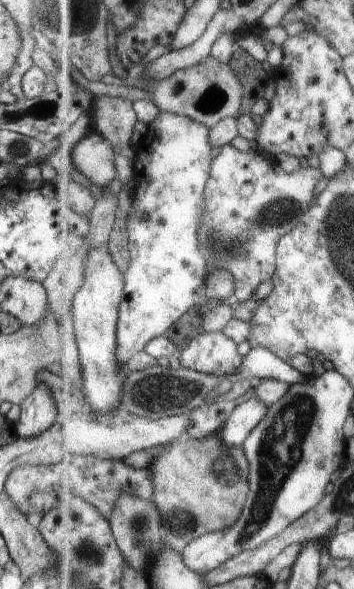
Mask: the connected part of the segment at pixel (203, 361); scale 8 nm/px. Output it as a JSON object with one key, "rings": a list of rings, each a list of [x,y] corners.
{"rings":[[[206,332],[196,337],[190,346],[179,354],[186,368],[205,372],[218,378],[228,378],[241,371],[247,356],[240,353],[240,343],[223,332]]]}

